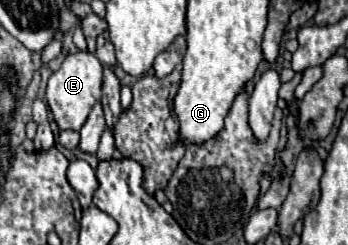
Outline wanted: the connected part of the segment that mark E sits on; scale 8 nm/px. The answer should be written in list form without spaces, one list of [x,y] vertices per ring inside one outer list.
[[[89,50],[69,52],[47,84],[47,104],[59,130],[81,130],[91,108],[101,98],[101,62]]]

